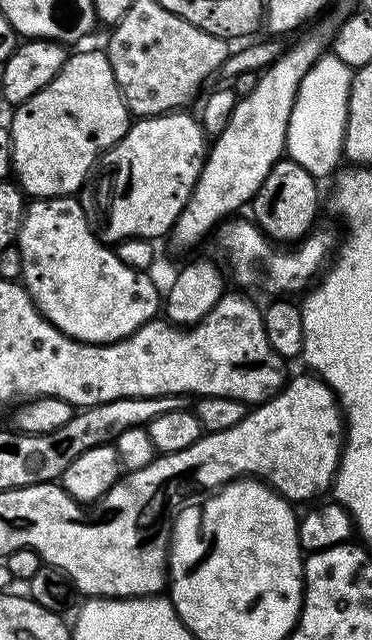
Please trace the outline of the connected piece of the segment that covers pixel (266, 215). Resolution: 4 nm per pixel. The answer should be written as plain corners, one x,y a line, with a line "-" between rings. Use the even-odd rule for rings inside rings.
288,158
273,163
263,186
252,198
252,219
258,228
274,242
300,242
314,231
317,220
317,203
321,196
317,193
318,177
308,173
303,166

